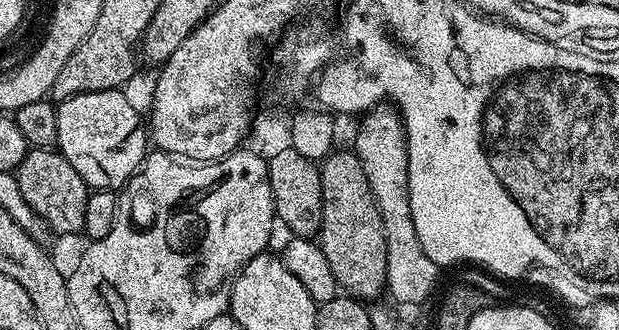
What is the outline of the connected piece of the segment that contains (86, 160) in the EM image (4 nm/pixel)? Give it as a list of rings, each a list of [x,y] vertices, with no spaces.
[[[122,90],[85,93],[58,104],[57,150],[91,189],[119,189],[149,154],[149,127]]]

